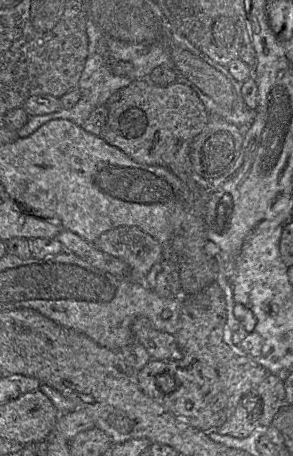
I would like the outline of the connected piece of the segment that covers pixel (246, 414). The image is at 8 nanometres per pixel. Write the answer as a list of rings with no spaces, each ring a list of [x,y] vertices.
[[[247,394],[236,407],[232,416],[216,431],[221,435],[246,438],[258,428],[261,409],[258,413],[257,395]]]

